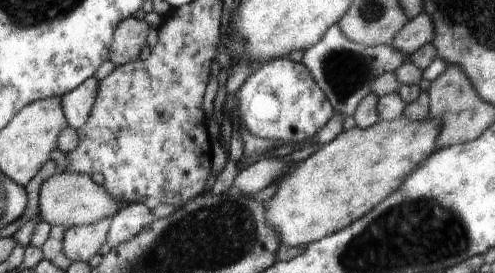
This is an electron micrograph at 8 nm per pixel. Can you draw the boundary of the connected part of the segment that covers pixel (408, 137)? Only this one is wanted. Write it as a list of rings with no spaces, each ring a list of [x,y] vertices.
[[[402,115],[391,121],[379,120],[368,128],[354,127],[343,130],[306,160],[296,163],[294,170],[290,170],[286,178],[278,181],[278,190],[267,204],[270,226],[281,232],[286,246],[292,247],[304,247],[348,228],[354,222],[360,221],[365,214],[372,212],[385,198],[396,193],[405,184],[406,178],[414,174],[414,170],[418,170],[424,162],[430,160],[439,149],[442,129],[442,122],[438,118],[418,122],[417,119]]]

